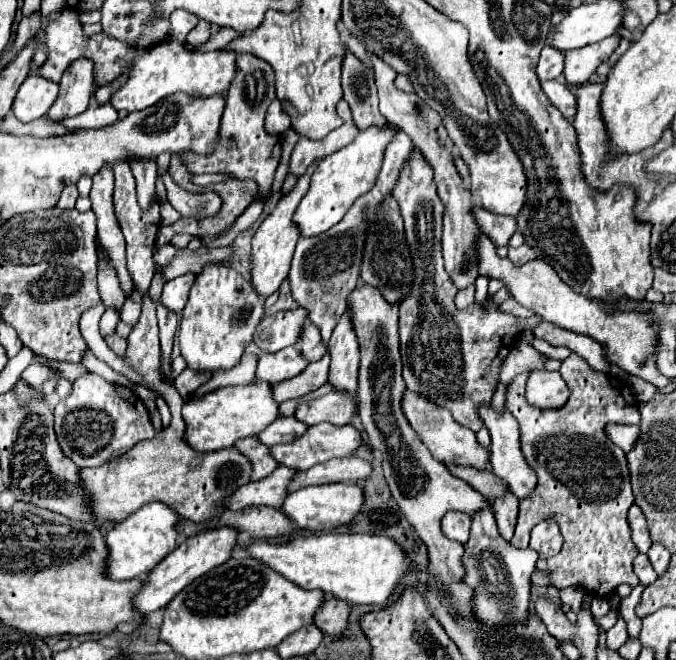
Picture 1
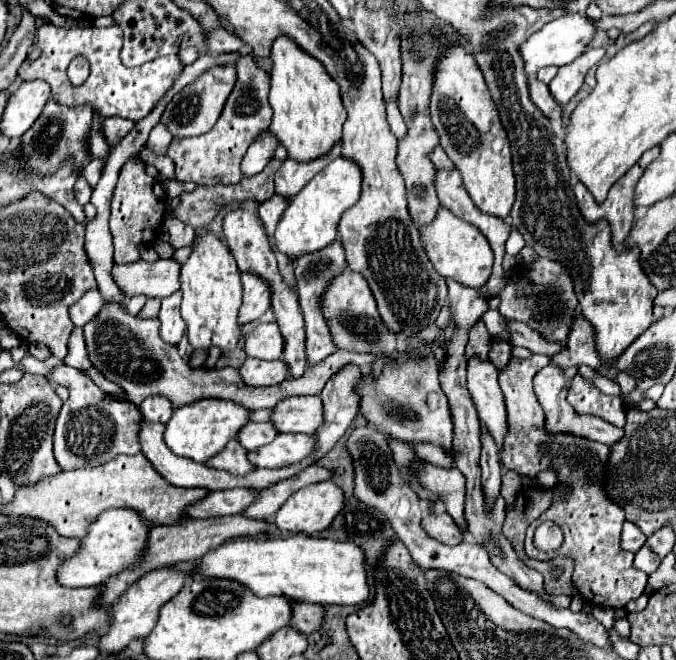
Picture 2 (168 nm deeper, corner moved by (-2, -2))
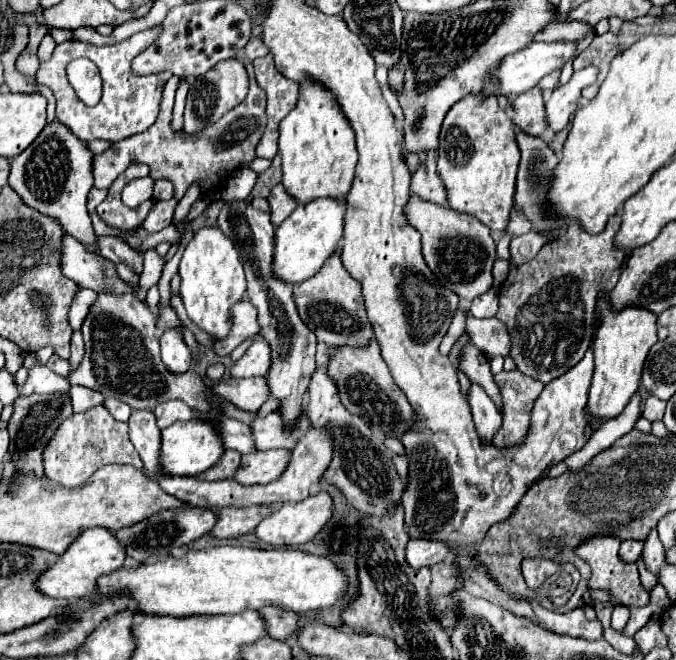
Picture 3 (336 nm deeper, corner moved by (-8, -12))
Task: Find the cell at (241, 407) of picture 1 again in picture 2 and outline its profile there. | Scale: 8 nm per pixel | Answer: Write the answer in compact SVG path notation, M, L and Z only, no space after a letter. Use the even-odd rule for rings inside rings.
M213 398L197 400L173 412L165 430L165 444L177 456L185 456L195 462L205 462L207 458L219 454L227 442L237 440L237 434L241 426L245 426L245 422L249 422L249 410L245 410L243 406L237 406L237 402L225 402L225 400L213 400Z

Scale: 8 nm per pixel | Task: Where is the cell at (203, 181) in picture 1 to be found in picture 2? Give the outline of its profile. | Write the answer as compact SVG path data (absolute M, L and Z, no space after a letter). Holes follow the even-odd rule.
M166 180L163 183L163 189L165 190L166 196L168 199L173 199L180 196L181 192L193 191L197 185L193 182L181 183L175 180Z

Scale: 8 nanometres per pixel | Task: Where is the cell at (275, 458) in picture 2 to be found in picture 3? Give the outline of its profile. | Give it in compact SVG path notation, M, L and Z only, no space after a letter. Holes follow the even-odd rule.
M265 450L265 452L251 452L241 456L239 472L235 480L239 484L267 484L281 476L285 466L289 464L289 450Z

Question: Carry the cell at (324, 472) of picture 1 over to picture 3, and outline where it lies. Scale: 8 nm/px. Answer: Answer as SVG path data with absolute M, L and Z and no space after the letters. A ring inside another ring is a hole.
M247 506L247 508L221 508L217 512L217 524L211 530L215 538L237 538L241 534L253 532L255 526L273 510L267 506Z

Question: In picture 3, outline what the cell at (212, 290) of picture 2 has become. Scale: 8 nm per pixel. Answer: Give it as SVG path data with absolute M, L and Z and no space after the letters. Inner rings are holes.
M217 226L199 228L185 246L179 264L179 276L181 276L181 298L189 318L213 338L227 336L231 328L229 310L235 302L239 302L245 296L243 262L233 240L225 236Z

